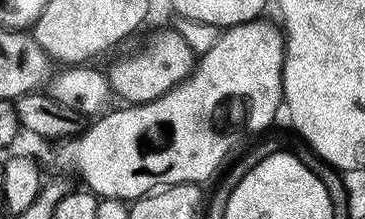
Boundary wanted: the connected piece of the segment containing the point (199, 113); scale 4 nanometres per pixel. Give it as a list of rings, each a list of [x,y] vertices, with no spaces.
[[[257,18],[223,29],[217,35],[214,46],[199,53],[191,74],[181,84],[174,85],[154,102],[129,104],[119,106],[113,112],[105,111],[99,118],[93,119],[80,135],[57,143],[53,162],[64,172],[76,172],[87,191],[105,200],[131,202],[170,184],[207,185],[207,180],[211,181],[241,151],[239,148],[243,146],[244,139],[266,131],[275,122],[276,111],[281,111],[284,98],[284,33],[273,24]]]

